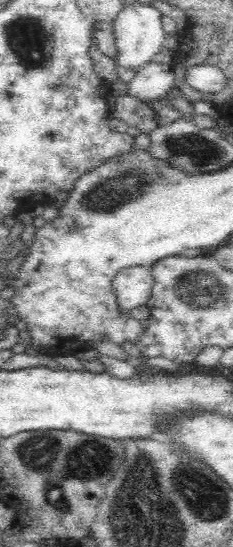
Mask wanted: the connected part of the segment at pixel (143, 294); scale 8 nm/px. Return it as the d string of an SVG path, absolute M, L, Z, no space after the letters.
M125 265L109 277L115 296L115 312L129 314L131 309L146 305L153 285L150 266Z

